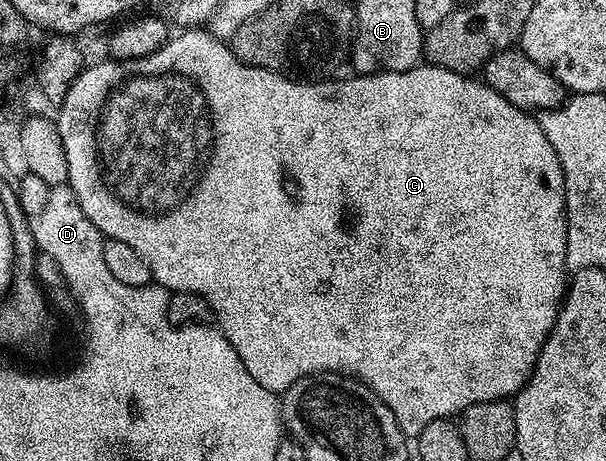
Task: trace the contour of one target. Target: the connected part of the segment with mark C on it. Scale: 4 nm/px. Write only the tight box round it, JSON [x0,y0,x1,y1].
[54,27,568,435]

